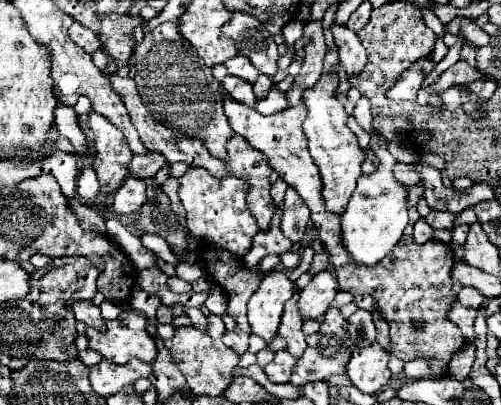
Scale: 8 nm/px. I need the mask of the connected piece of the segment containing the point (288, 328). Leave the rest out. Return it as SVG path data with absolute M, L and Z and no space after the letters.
M295 289L295 295L293 295L293 301L287 301L285 305L285 311L283 311L283 317L281 317L281 323L279 323L279 331L277 335L283 337L287 341L287 351L293 355L293 357L301 357L303 351L305 351L305 335L301 331L301 325L303 325L303 319L299 317L297 313L297 293L299 289Z

